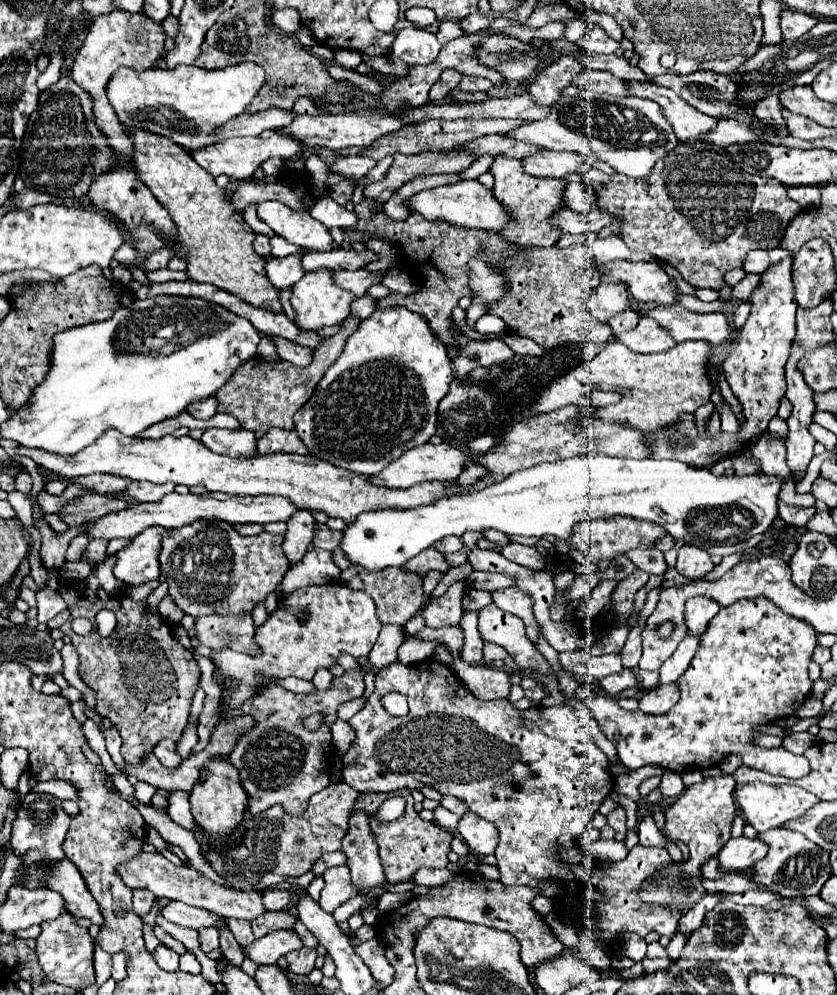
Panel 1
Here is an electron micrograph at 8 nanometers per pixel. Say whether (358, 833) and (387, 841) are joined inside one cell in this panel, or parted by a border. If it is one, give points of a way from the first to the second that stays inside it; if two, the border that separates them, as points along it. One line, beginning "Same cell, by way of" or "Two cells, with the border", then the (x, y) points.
Two cells, with the border (351, 814), (357, 812), (367, 813), (372, 837), (379, 849), (385, 880)

